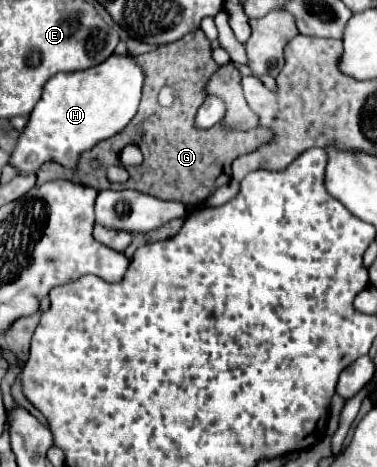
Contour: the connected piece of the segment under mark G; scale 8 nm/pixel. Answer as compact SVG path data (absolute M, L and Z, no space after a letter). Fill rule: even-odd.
M201 29L187 33L175 43L161 45L151 53L137 55L135 59L147 71L147 83L143 87L143 99L135 119L131 119L131 123L119 135L113 135L111 139L97 143L91 151L85 151L75 169L67 169L53 161L43 163L37 171L37 185L51 179L69 179L99 191L109 189L113 185L109 185L105 177L107 165L119 165L121 149L125 145L137 145L143 151L143 163L129 167L129 181L125 183L125 189L145 191L165 201L201 203L221 185L223 167L231 167L239 155L253 153L257 147L273 139L273 133L267 127L257 127L251 131L233 131L221 123L209 129L195 127L195 113L207 97L205 85L219 69L211 57L211 41ZM93 159L101 161L99 169L91 169L89 161Z

